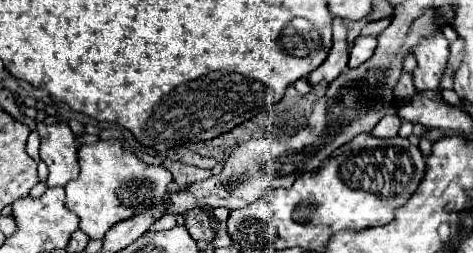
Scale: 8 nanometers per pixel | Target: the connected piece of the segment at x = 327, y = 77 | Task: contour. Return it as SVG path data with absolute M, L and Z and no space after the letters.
M334 17L334 45L326 57L326 61L310 73L310 85L318 85L318 83L330 83L334 81L348 65L348 39L346 39L346 25L340 17Z

